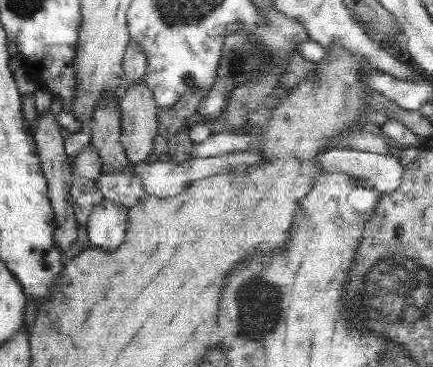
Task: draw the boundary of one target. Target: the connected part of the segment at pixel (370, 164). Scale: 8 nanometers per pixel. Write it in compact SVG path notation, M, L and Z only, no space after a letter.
M349 148L327 150L319 154L319 162L323 162L323 170L329 174L343 173L359 177L363 185L373 187L379 194L399 187L404 172L401 161L392 155Z

